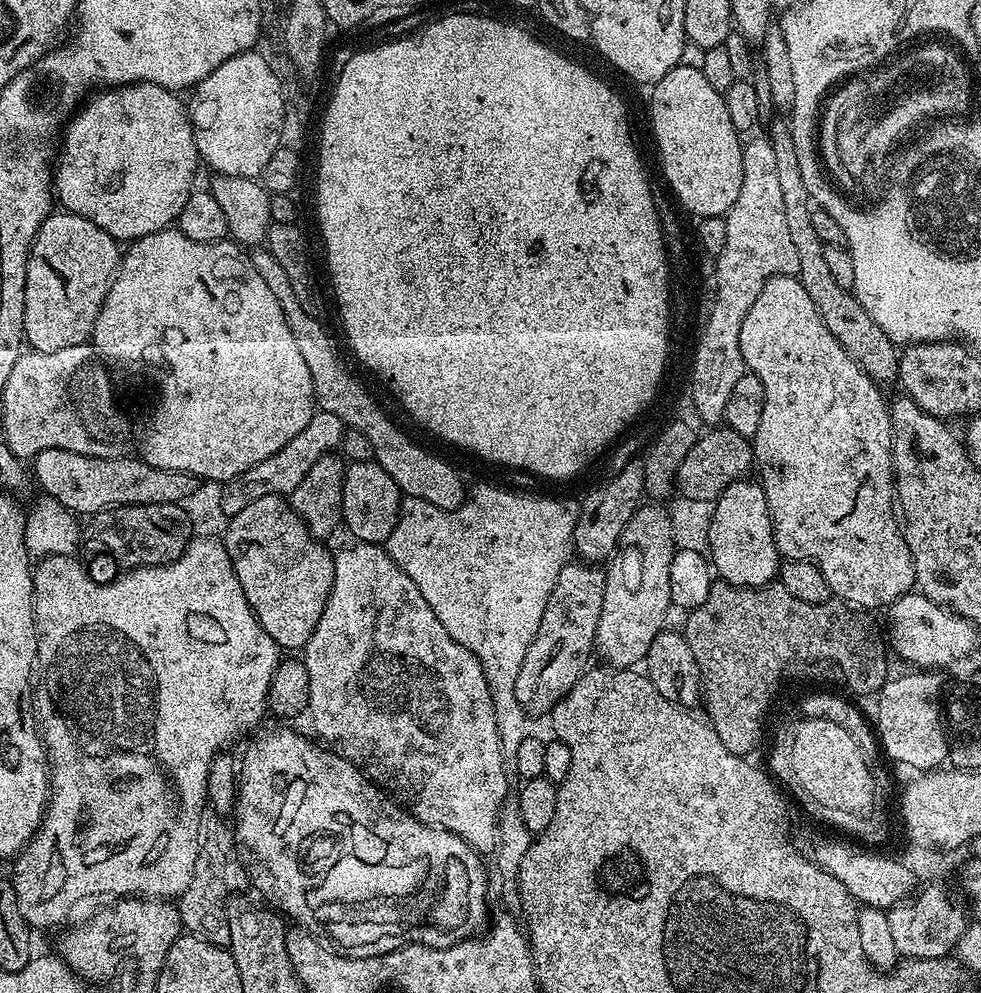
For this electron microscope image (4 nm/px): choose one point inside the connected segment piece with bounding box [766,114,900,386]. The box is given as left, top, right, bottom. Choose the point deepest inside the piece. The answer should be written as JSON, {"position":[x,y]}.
{"position":[862,338]}

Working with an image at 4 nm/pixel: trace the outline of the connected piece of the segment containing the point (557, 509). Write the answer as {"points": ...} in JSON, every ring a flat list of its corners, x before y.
{"points":[[484,484,471,489,470,495,459,508,439,508,422,498,404,496,400,502,400,517,386,541,390,558,422,590,422,598,434,610,434,618,446,626,446,634,480,659,490,698,494,704,494,718,498,722,500,745,505,757,518,750,524,737,529,735,529,713,516,700,514,684,522,658,530,650,530,642,538,634,546,602,558,582,558,574,573,559,576,543,574,526,580,517,580,504,572,500,551,500,548,496,523,496]]}

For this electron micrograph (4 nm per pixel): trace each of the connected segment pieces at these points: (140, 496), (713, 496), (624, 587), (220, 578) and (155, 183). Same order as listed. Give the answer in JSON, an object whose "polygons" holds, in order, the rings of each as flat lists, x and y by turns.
{"polygons":[[[42,450,31,461,30,472,36,475,45,497,56,499,73,514,95,514,124,504,178,504,197,488,197,477,178,470,150,466,142,458,108,459,90,457,70,450]],[[716,426,701,435,693,449,677,466,675,491,686,499,716,501,735,480,743,480,753,471,754,457,749,437,727,426]],[[648,502,637,508,630,522,626,522,626,530,622,530,620,543,606,568,595,651,604,655,605,665,616,670,628,670,643,661,650,642,665,631,668,608,673,607,670,562,677,547,671,536,669,509,663,506,660,502]],[[196,536,189,541,188,548,179,559,171,564,133,568,109,584,91,580,87,570,76,560,75,555,48,556,35,565,32,574,36,615,34,708,36,704,38,728,42,733,44,751,48,753,50,795,40,829,23,852,15,857,13,864,16,865,10,871,10,879,18,898,18,910,22,910,22,918,33,929,52,928,62,923,71,914,72,907,87,896,179,898,190,884,194,860,198,855,198,822,200,813,206,808,210,762,221,750,232,746,228,744,234,743,239,736,247,737,257,727,255,724,266,716,270,682,282,659,282,650,274,638,262,630,258,618,246,602,246,594,242,594,238,574,234,574,223,539]],[[122,84,119,88,97,91,69,119,62,132,64,145,61,148,59,145,58,155,54,160,54,196,59,207,65,212,73,212,90,222,94,222,118,242,131,242,142,238,146,234,154,234,158,230,175,225,177,218,182,214,182,206,186,206,186,198,190,198,190,194,194,191,195,184,192,183,196,180,196,164,201,163,200,156,196,152,196,143,192,133,192,120,188,116,188,109,185,101,180,101,176,96,179,95,173,89,163,88,157,84]]]}

